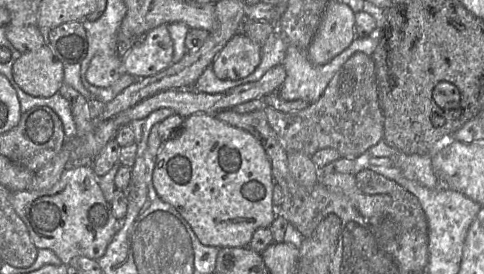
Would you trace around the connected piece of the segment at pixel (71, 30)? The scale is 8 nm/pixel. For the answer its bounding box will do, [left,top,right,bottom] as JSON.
[49,21,88,65]

